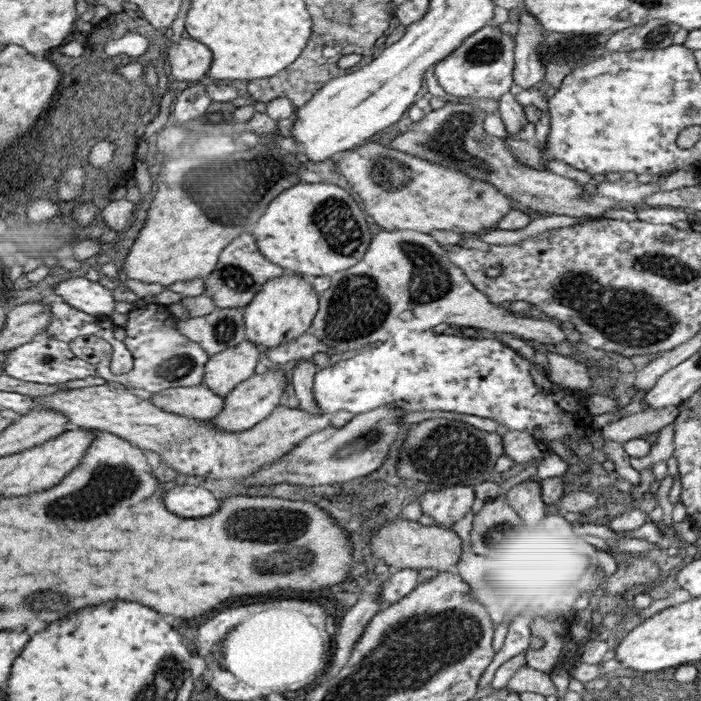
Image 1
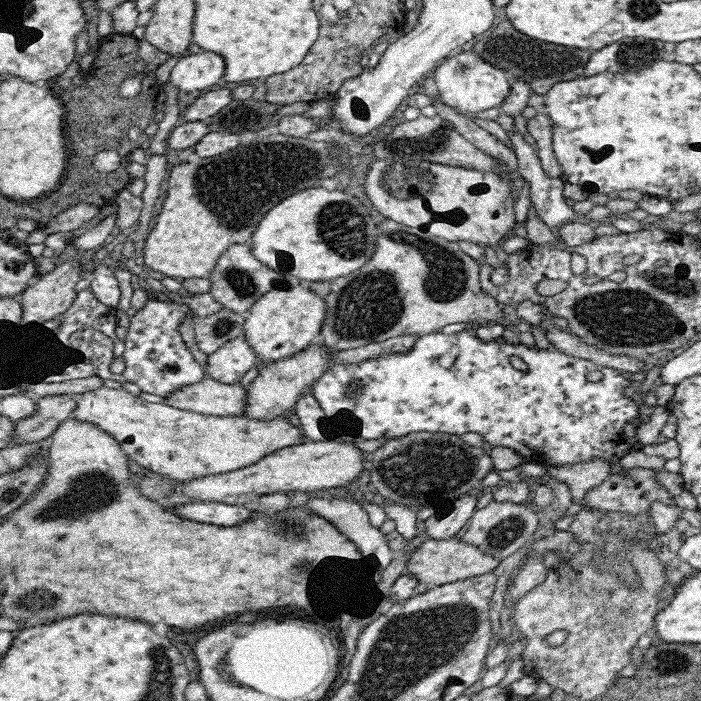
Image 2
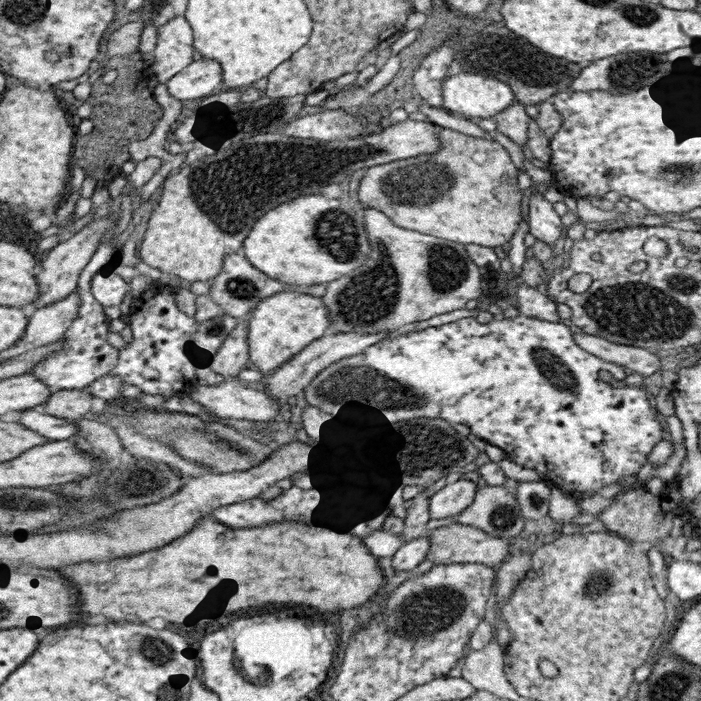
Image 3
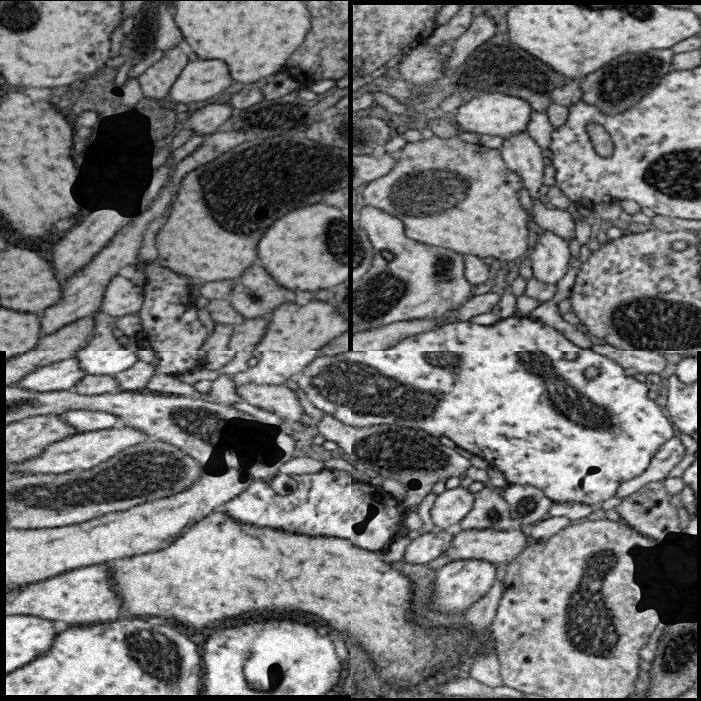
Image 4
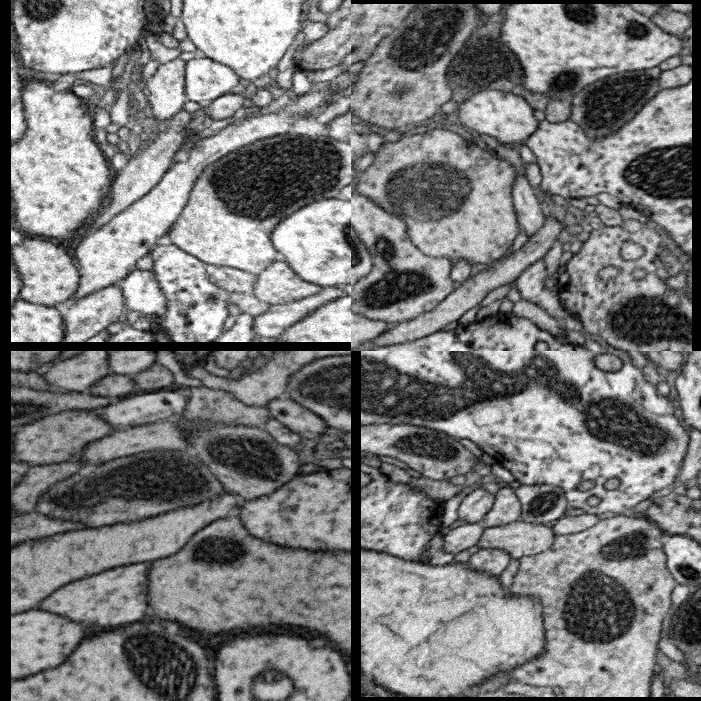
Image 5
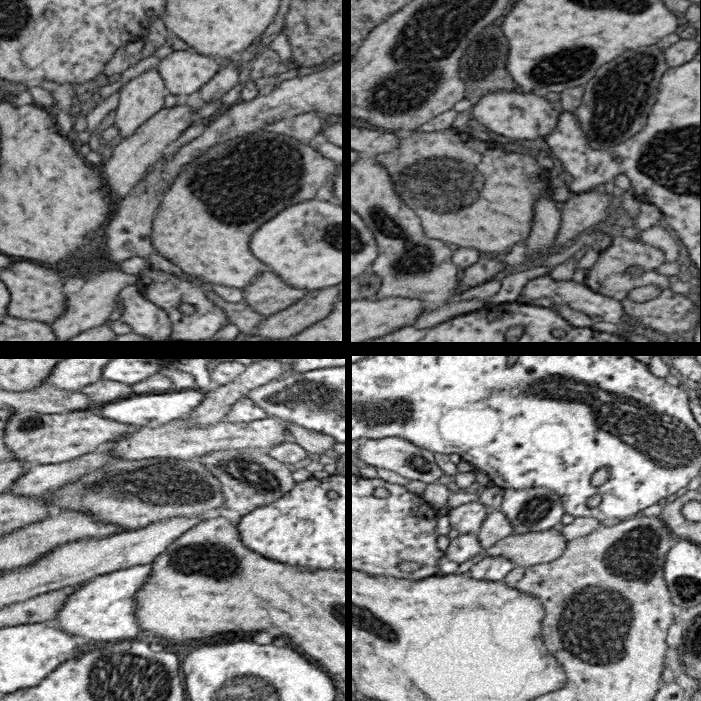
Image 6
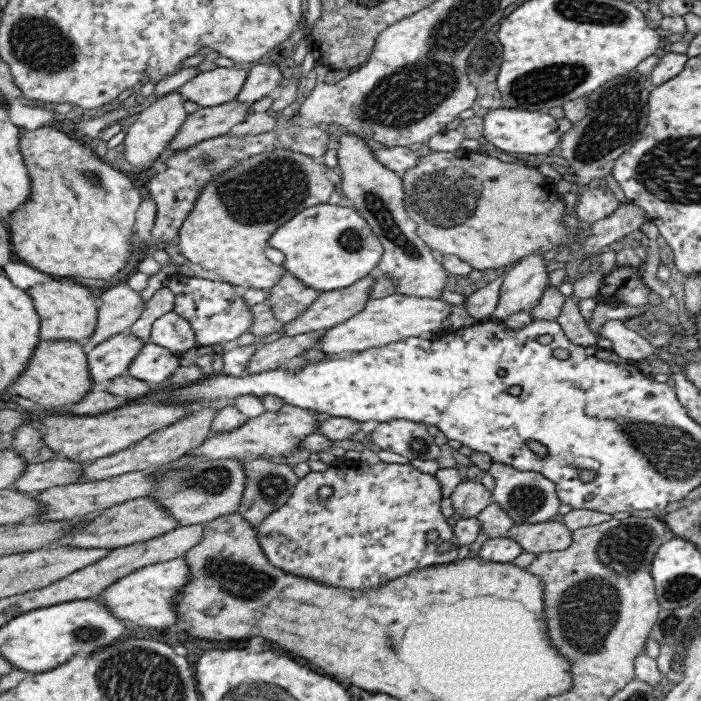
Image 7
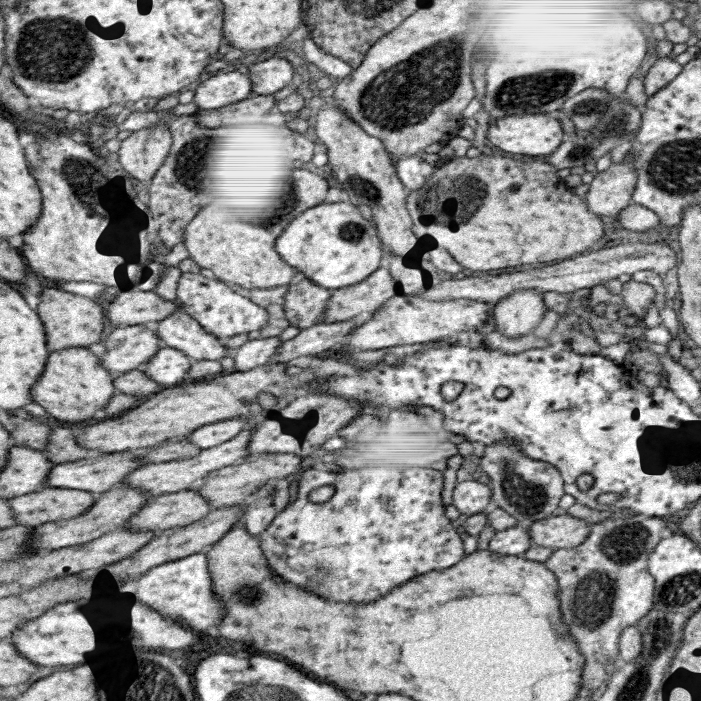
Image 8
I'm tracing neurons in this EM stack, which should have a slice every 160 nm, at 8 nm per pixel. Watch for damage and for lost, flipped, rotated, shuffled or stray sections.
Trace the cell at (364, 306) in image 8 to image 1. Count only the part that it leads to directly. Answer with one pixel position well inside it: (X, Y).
(225, 371)

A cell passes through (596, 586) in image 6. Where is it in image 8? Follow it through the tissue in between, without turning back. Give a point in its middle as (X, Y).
(604, 584)

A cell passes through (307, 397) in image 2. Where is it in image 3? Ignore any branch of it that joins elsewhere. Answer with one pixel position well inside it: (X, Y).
(420, 451)

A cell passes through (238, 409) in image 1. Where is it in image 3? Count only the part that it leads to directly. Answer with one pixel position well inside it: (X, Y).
(289, 380)

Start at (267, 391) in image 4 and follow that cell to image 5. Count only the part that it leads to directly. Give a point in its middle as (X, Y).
(306, 423)

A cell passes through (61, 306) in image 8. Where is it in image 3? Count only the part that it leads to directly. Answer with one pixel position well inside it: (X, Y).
(7, 277)

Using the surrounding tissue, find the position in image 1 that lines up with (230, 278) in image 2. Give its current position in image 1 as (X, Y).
(238, 279)

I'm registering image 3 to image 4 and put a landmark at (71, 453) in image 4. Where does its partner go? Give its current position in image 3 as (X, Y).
(63, 461)

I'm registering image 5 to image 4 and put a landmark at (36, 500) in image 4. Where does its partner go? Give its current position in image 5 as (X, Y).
(47, 503)

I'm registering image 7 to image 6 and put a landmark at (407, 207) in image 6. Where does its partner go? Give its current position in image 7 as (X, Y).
(408, 216)

